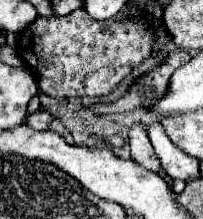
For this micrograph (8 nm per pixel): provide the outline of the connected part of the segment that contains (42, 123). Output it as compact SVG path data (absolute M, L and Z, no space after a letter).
M35 112L27 116L27 124L33 130L49 130L49 124L53 122L53 116L49 112Z

